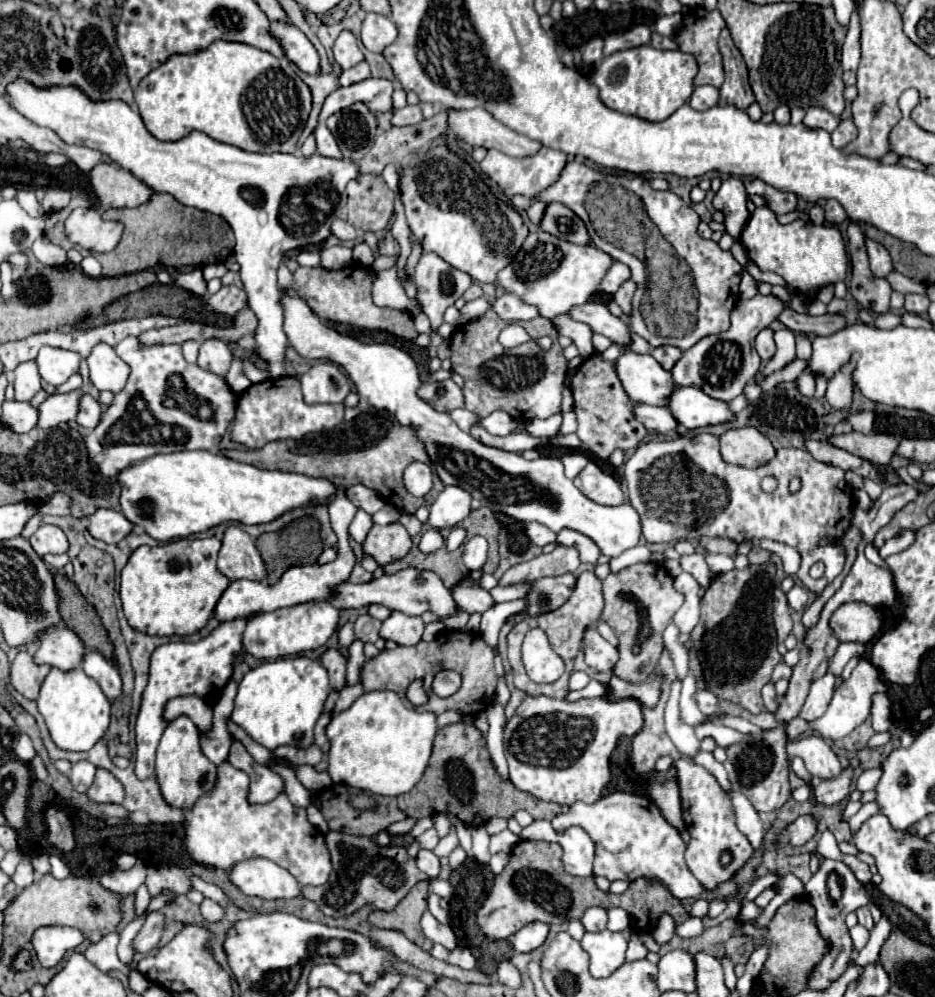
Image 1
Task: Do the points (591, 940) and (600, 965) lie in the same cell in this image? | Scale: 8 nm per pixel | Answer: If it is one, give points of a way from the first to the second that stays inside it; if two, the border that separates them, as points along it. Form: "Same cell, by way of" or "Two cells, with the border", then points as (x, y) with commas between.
Same cell, by way of (606, 949)

